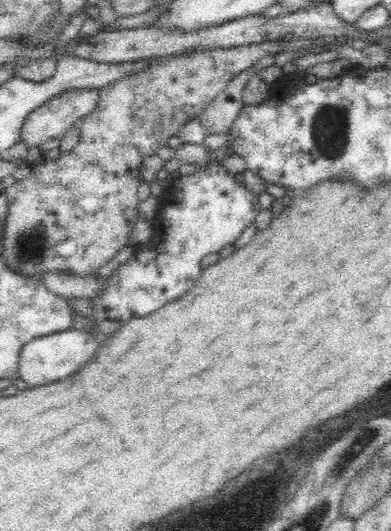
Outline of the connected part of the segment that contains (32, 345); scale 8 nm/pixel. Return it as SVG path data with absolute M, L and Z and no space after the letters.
M75 328L33 339L31 342L27 343L27 346L25 346L22 351L20 351L19 378L27 383L28 388L35 388L64 379L75 371L80 370L80 367L87 365L88 361L90 361L92 357L95 357L98 346L99 343L96 337L93 337L93 335L88 332L80 331Z

